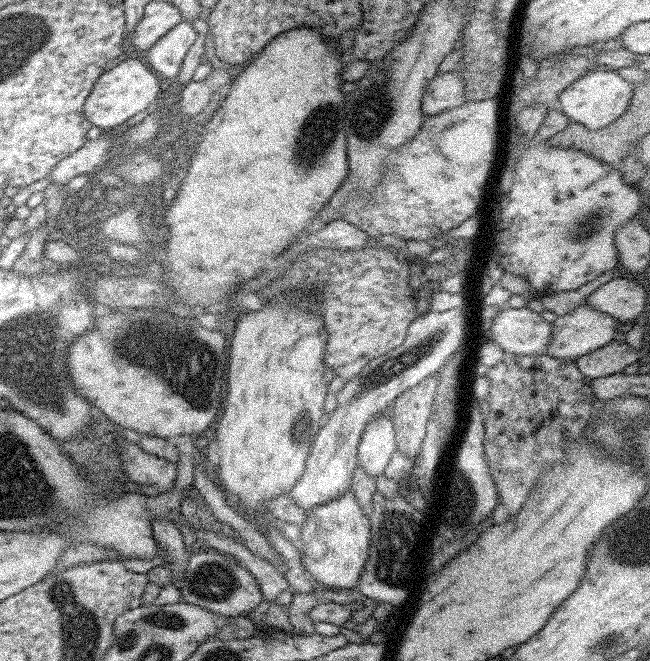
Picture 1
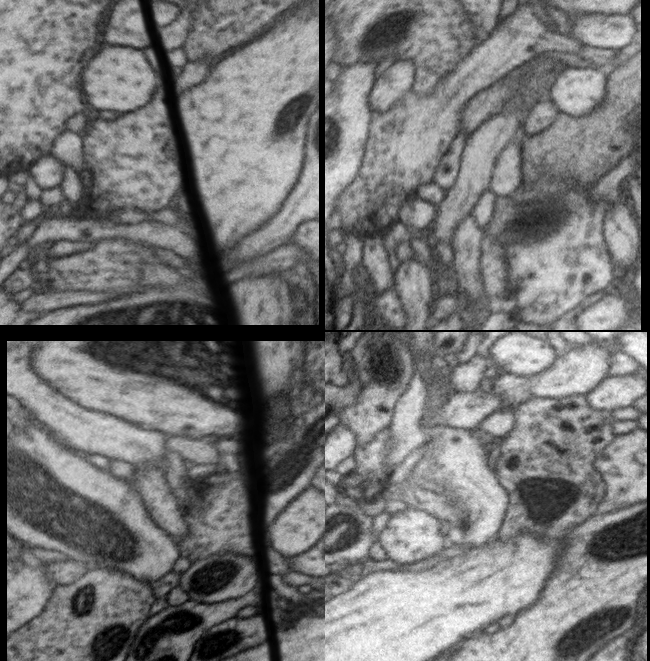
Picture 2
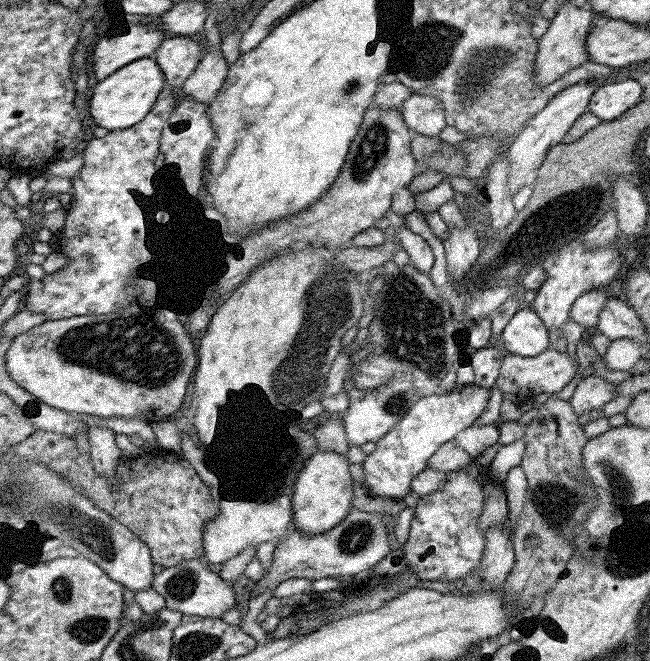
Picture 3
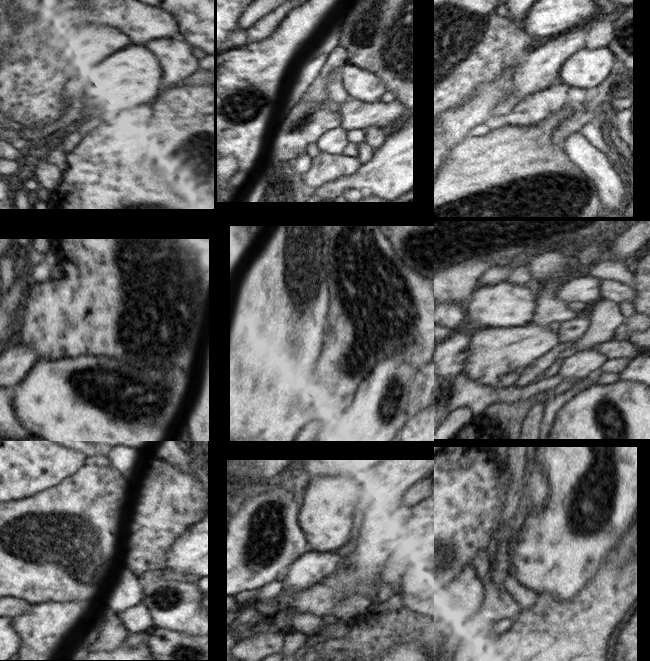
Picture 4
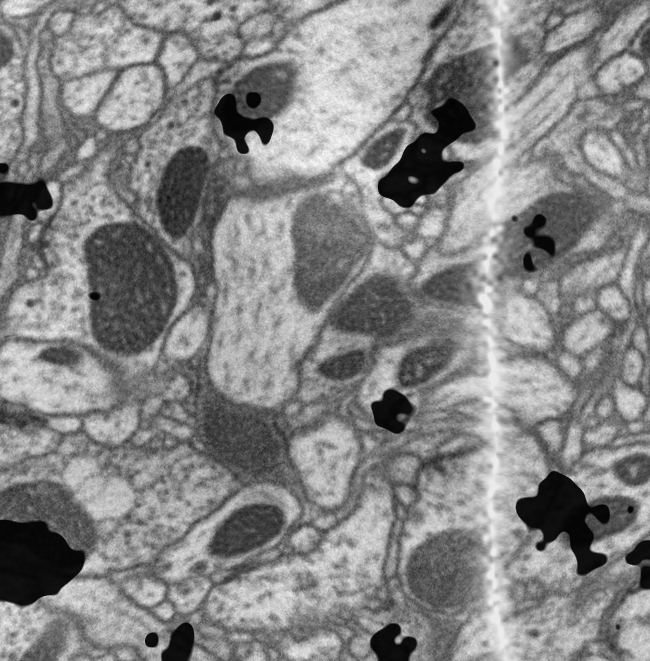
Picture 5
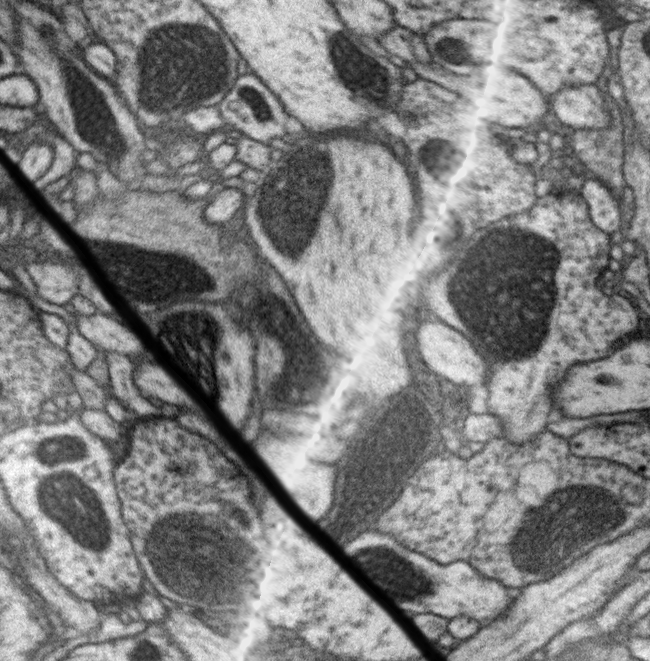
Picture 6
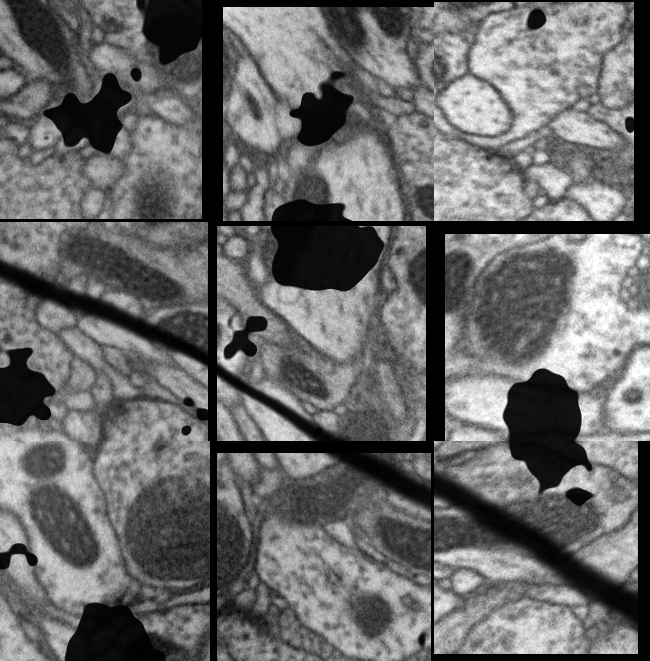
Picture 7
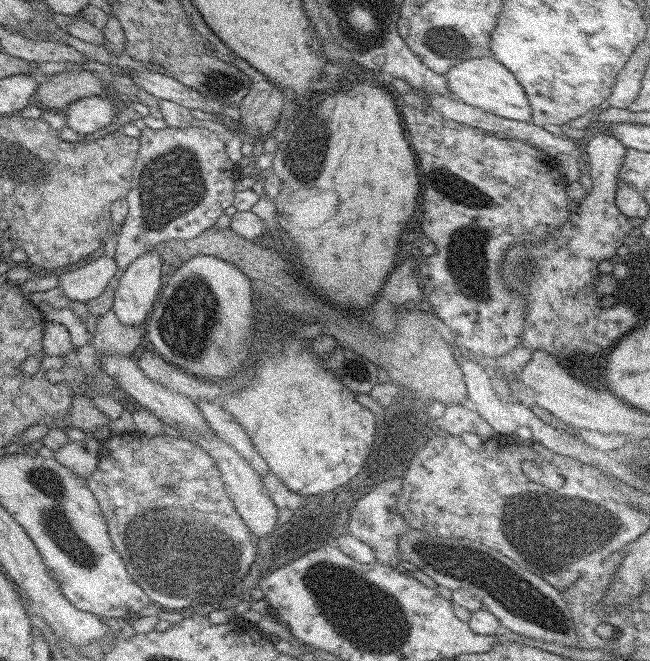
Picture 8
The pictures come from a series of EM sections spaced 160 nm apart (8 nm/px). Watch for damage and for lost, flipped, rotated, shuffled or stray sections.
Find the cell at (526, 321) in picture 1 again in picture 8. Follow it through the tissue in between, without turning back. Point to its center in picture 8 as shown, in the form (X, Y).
(134, 295)

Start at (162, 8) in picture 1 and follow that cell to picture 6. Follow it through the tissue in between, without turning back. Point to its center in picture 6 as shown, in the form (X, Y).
(583, 106)

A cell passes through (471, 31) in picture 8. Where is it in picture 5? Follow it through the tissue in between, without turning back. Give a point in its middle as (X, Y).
(178, 55)

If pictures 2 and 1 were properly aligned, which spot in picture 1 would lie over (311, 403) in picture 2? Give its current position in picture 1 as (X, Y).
(350, 370)

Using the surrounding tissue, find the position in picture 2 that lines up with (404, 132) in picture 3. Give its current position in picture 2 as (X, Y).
(362, 125)

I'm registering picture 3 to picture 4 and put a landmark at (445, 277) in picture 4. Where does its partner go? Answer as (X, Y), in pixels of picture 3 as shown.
(482, 309)

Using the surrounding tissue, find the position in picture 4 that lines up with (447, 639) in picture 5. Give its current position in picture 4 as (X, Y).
(436, 639)

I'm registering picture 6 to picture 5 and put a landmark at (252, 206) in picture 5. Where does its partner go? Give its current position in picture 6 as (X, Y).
(369, 179)

